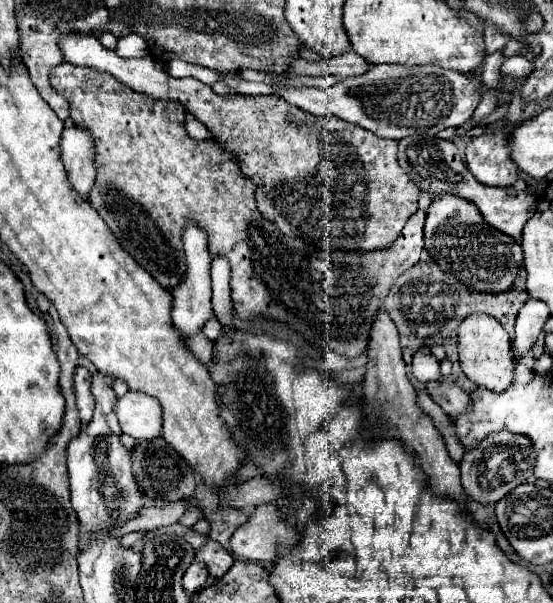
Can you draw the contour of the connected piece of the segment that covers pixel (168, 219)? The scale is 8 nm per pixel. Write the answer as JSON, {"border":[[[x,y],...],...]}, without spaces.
{"border":[[[70,63],[56,65],[50,73],[50,85],[70,103],[70,117],[76,127],[90,131],[94,137],[94,167],[96,181],[88,193],[90,205],[98,211],[104,223],[110,227],[118,243],[130,253],[140,267],[144,267],[162,287],[172,289],[182,281],[184,253],[180,243],[182,225],[188,219],[198,221],[208,231],[208,243],[212,255],[226,255],[232,265],[232,303],[242,321],[258,315],[286,321],[298,329],[306,339],[318,347],[332,349],[346,357],[356,357],[366,351],[368,335],[362,335],[378,307],[382,307],[384,295],[390,289],[390,281],[402,271],[418,263],[424,249],[424,211],[416,211],[404,225],[402,235],[390,249],[372,253],[350,253],[342,249],[316,249],[302,239],[288,239],[266,221],[254,201],[254,183],[246,181],[236,167],[230,153],[222,151],[214,139],[196,141],[186,133],[184,107],[178,101],[162,101],[150,95],[132,91],[130,87],[114,81],[110,75],[94,69],[82,69]]]}

